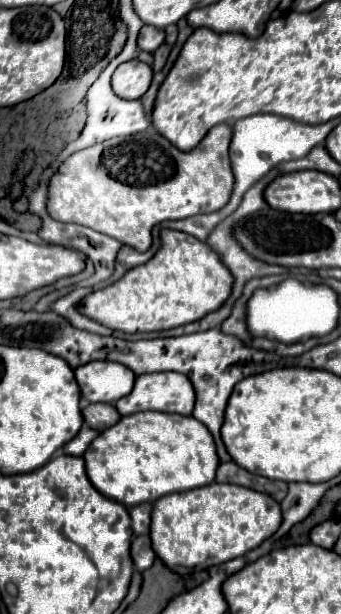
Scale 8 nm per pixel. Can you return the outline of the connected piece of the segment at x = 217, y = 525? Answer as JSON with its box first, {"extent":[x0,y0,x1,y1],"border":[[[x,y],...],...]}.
{"extent":[151,483,281,569],"border":[[[211,483],[193,491],[171,493],[155,501],[151,511],[151,543],[157,557],[169,567],[207,569],[259,547],[281,525],[279,503],[247,487]]]}

